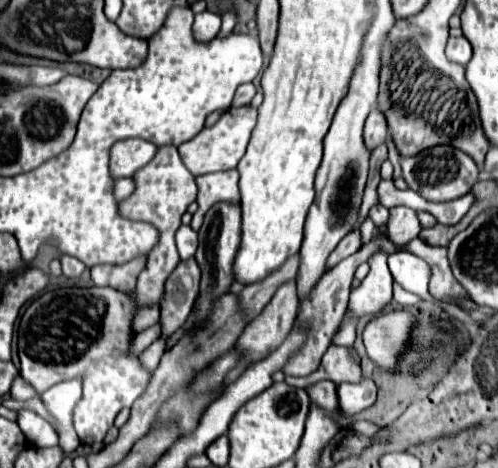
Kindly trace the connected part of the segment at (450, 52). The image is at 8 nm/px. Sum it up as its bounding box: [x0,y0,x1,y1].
[447,38,471,64]

